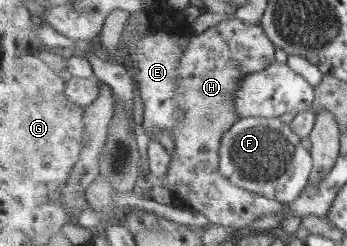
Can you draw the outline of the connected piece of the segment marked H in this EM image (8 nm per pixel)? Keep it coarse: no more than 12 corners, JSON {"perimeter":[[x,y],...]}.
{"perimeter":[[232,16],[191,37],[160,183],[210,223],[243,229],[283,202],[221,172],[245,76],[276,62]]}

